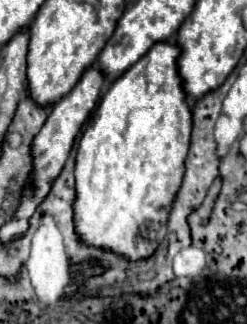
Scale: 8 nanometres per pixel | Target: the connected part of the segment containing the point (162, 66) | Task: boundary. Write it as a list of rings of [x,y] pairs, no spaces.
[[[156,43],[138,63],[118,77],[82,133],[76,155],[76,199],[74,199],[74,233],[86,245],[116,253],[134,263],[154,255],[166,237],[166,223],[172,201],[182,185],[184,159],[190,145],[192,113],[182,91],[176,59],[178,45]]]

